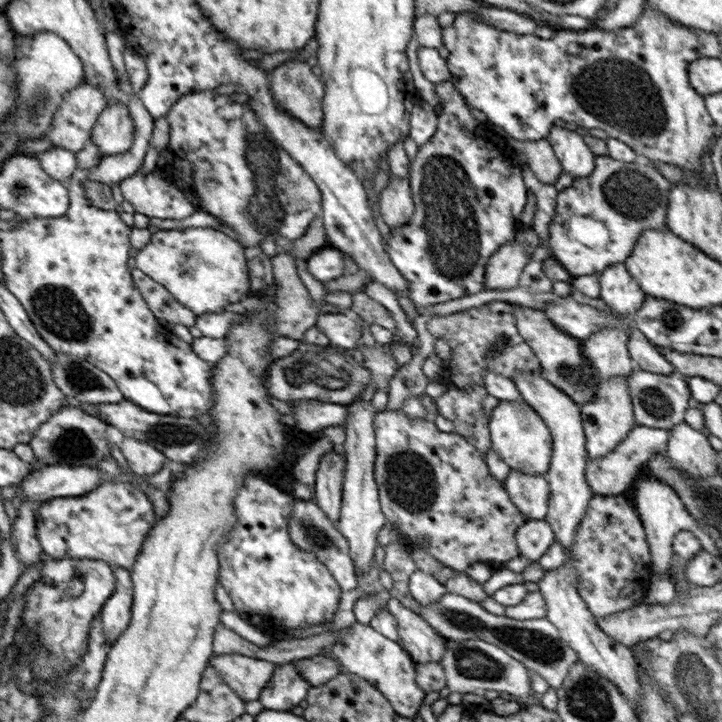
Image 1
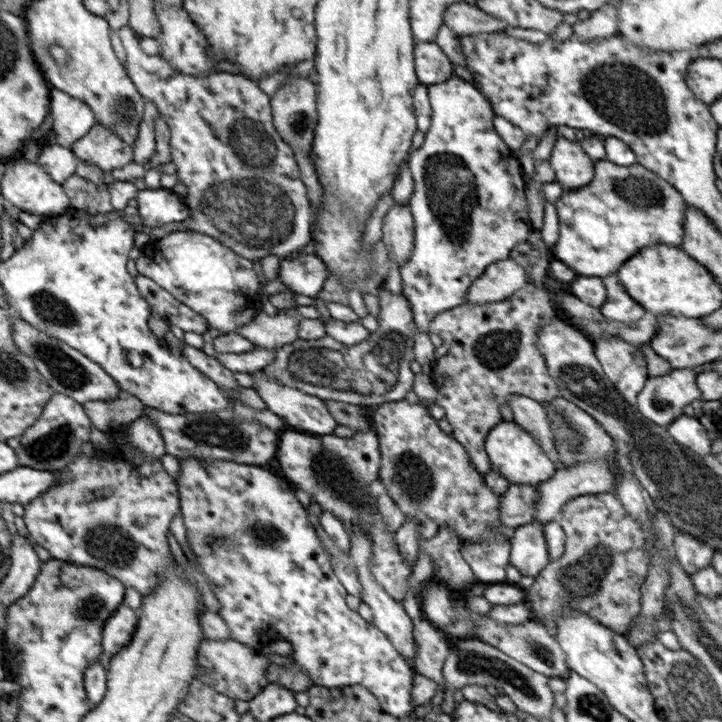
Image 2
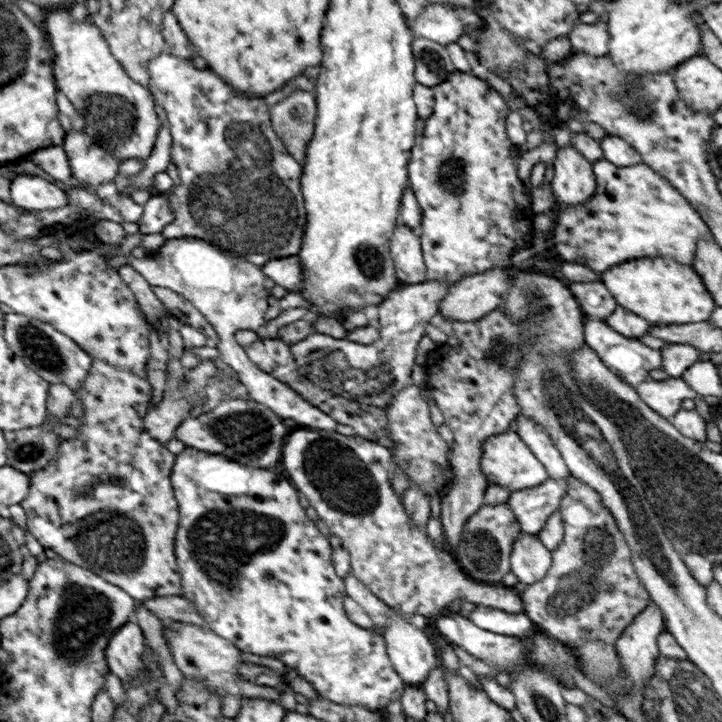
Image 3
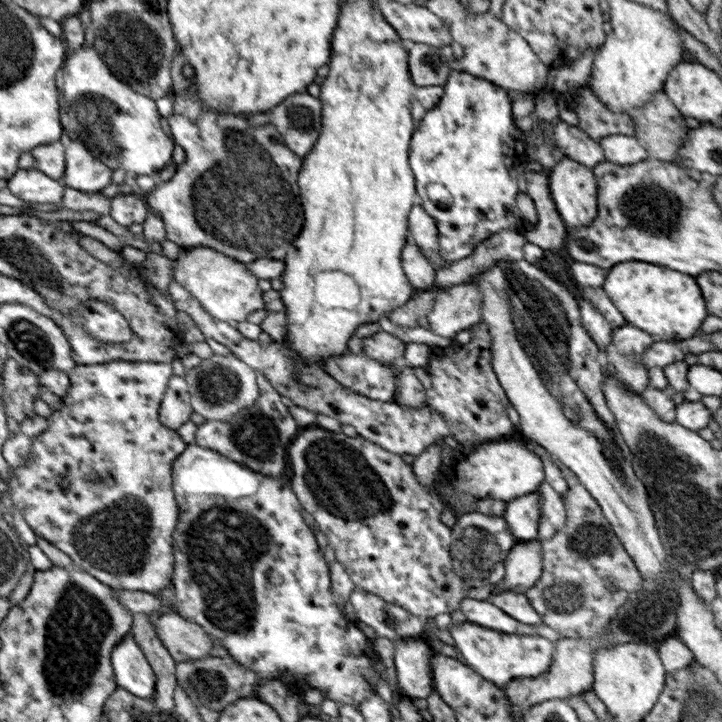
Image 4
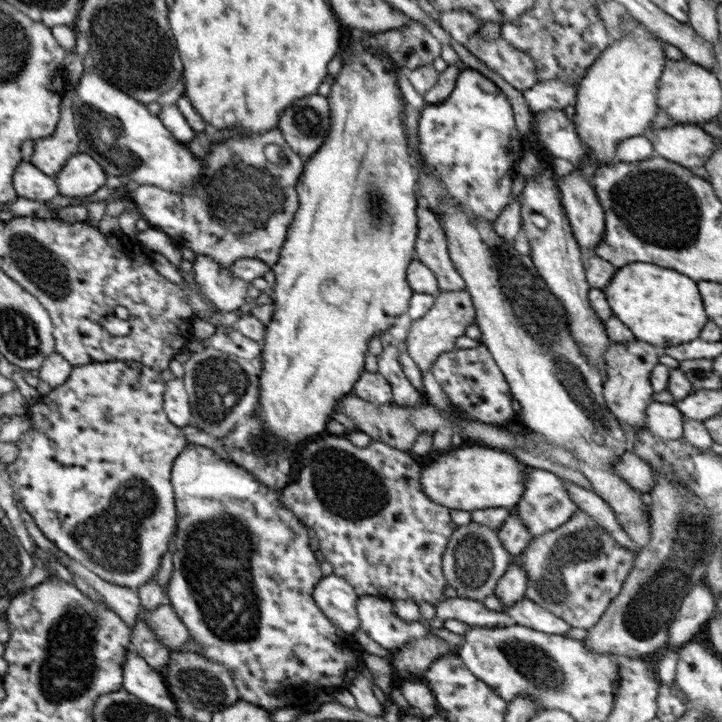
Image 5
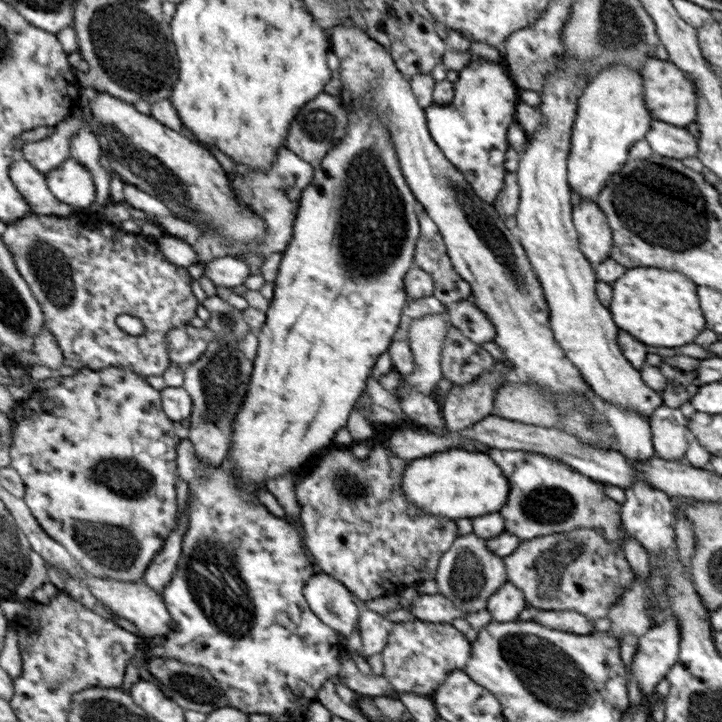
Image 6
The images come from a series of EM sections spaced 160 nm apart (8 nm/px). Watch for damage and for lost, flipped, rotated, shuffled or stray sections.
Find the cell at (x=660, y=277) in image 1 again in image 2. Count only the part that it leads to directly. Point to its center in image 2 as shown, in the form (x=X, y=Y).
(x=666, y=281)

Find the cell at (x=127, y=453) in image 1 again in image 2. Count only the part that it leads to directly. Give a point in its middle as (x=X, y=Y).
(x=145, y=435)

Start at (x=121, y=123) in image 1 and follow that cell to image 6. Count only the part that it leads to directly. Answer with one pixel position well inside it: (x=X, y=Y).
(x=72, y=183)

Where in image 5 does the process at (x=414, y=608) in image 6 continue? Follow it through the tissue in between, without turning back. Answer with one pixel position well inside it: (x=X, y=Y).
(x=473, y=613)

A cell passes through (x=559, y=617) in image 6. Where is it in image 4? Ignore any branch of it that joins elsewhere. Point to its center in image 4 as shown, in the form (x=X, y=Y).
(x=515, y=605)

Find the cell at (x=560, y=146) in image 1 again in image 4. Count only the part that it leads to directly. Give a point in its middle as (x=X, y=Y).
(x=573, y=187)

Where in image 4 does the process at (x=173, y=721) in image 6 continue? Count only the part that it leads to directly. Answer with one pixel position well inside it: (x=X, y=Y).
(x=134, y=674)

